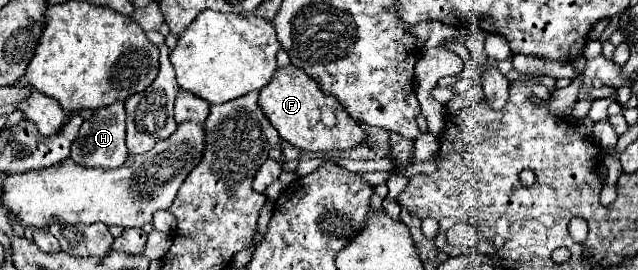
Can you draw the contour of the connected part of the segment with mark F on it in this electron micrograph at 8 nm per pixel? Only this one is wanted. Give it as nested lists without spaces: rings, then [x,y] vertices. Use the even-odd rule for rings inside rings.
[[[287,65],[273,73],[271,83],[259,91],[259,105],[269,117],[271,125],[279,131],[281,139],[303,151],[345,151],[365,139],[359,123],[349,113],[345,113],[345,109],[331,95],[323,95],[319,85],[295,65]]]

